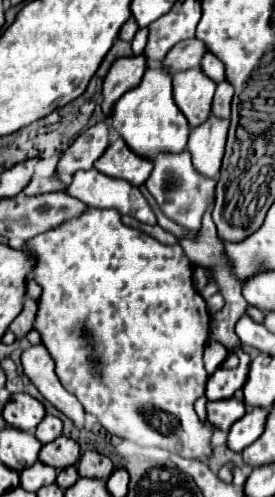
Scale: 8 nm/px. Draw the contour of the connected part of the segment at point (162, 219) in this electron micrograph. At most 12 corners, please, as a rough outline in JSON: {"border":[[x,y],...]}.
{"border":[[151,207],[157,223],[171,231],[175,237],[193,237],[177,223],[167,219],[161,209]]}

